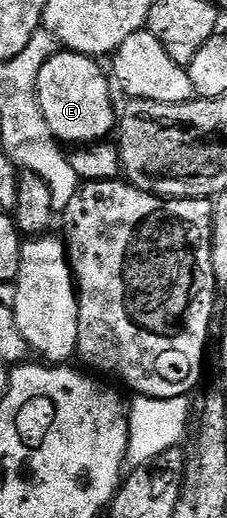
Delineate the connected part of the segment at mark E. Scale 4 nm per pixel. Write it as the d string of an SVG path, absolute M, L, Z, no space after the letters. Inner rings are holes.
M62 50L50 56L39 69L37 107L46 119L54 138L62 144L92 145L108 140L114 130L115 111L113 115L113 99L109 96L111 83L106 72L104 75L97 63L100 62L96 58Z

